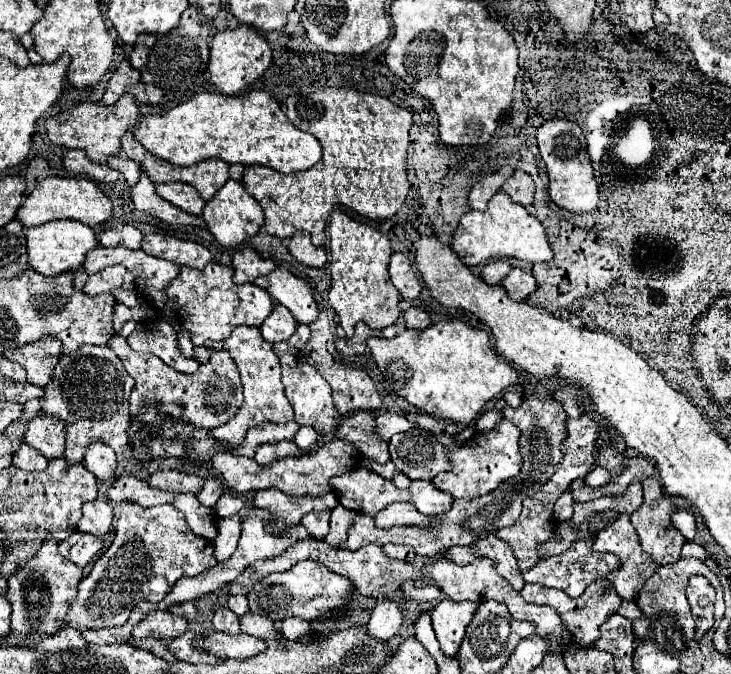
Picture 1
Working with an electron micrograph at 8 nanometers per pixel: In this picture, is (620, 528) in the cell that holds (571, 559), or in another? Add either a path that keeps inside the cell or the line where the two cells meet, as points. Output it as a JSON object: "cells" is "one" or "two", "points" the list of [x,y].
{"cells":"two","points":[[592,536],[593,549],[596,552],[609,552],[619,556],[620,560],[622,560],[622,566],[615,572],[612,572],[607,579]]}

